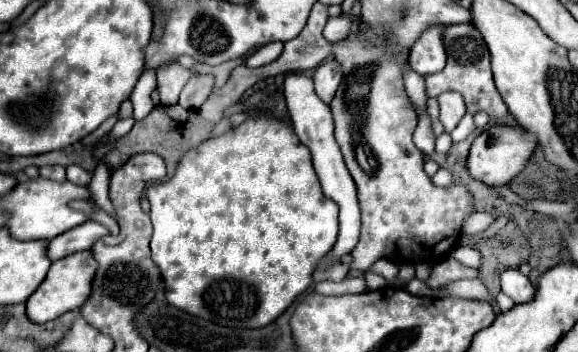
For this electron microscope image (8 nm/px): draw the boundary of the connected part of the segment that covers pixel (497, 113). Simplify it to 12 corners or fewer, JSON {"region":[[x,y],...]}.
{"region":[[471,23],[447,25],[447,65],[427,97],[459,91],[471,113],[503,117],[489,51]]}

